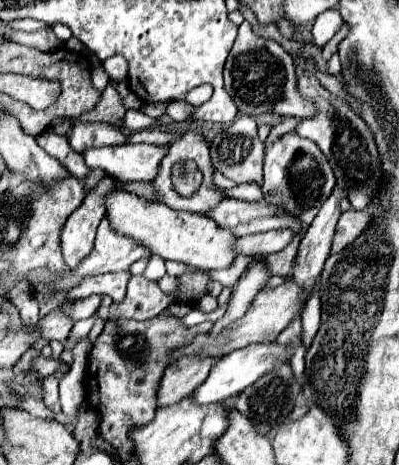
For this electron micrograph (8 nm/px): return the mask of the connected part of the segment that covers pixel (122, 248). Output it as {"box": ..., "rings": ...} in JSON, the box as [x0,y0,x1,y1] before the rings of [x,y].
{"box":[56,217,150,291],"rings":[[[108,217],[102,219],[98,233],[96,233],[96,243],[92,253],[82,261],[76,273],[66,273],[62,281],[58,281],[56,289],[58,291],[68,291],[74,285],[78,285],[84,277],[88,275],[100,275],[100,273],[114,273],[114,271],[128,271],[130,265],[138,259],[150,257],[150,249],[146,249],[140,241],[120,235],[110,227]]]}

